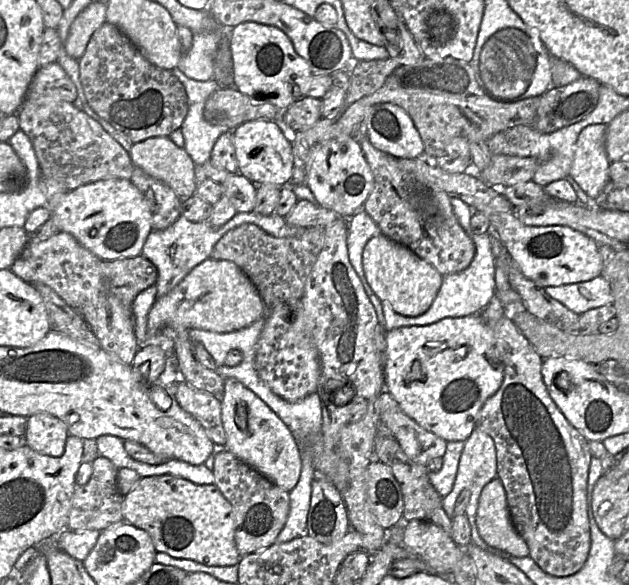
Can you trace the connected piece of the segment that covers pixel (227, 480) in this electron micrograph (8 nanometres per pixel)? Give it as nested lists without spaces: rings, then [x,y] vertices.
[[[225,449],[216,455],[212,469],[214,484],[232,505],[235,516],[235,543],[241,556],[258,552],[275,543],[290,508],[289,492]]]

